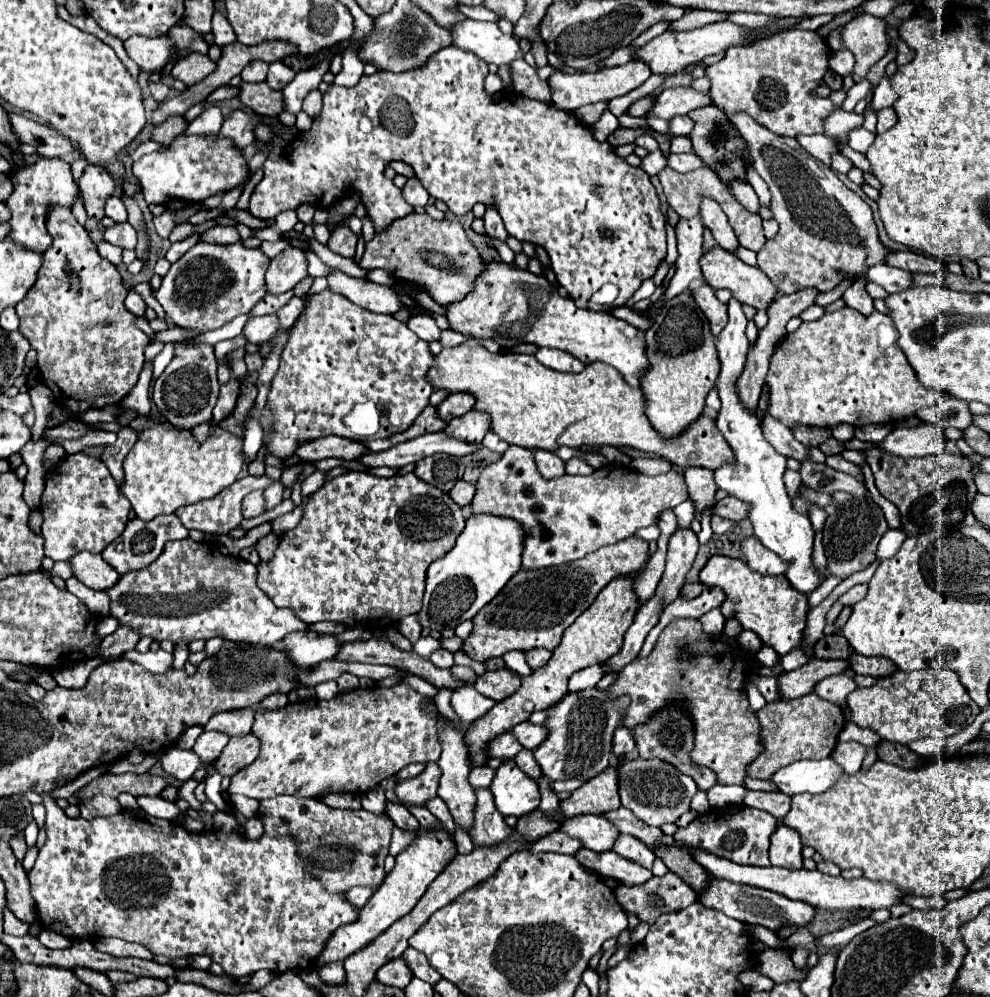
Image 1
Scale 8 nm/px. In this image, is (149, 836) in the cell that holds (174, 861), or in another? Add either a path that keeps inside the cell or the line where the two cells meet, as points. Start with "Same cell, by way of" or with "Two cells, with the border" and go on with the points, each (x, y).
Same cell, by way of (163, 844)

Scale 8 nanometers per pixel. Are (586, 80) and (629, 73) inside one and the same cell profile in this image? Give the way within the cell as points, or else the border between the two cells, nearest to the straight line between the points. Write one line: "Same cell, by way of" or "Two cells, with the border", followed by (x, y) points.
Same cell, by way of (600, 85)

